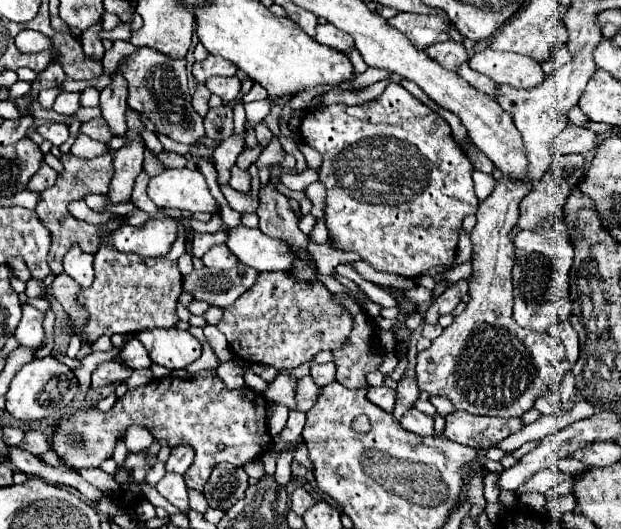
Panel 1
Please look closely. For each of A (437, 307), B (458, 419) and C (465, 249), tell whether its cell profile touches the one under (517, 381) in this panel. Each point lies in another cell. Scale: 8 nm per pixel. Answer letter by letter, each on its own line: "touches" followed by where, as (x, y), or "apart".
A: touches (468, 285)
B: touches (487, 415)
C: touches (471, 244)

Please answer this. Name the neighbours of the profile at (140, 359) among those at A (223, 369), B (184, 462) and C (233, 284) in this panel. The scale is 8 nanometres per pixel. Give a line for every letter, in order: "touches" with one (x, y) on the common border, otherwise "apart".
A: apart
B: apart
C: apart

